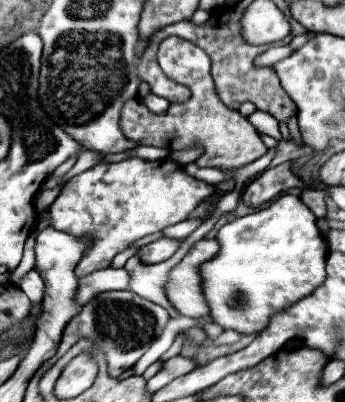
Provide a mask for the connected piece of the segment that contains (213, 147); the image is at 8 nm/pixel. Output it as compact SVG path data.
M169 36L161 42L157 58L159 66L171 80L185 84L191 90L191 98L181 104L171 104L169 110L161 116L151 114L139 98L125 102L121 110L121 130L129 140L135 140L145 146L163 146L169 150L183 150L193 144L199 144L205 152L197 160L197 166L219 168L223 172L243 168L267 152L267 146L261 142L251 122L243 118L237 110L221 104L221 98L217 96L213 78L209 74L209 56L201 48L183 38Z

